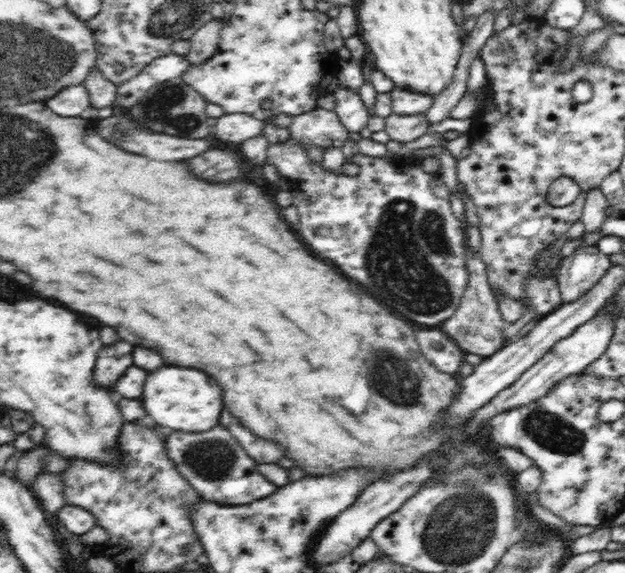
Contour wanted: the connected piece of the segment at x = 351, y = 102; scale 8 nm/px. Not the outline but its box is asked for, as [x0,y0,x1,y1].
[335,88,369,133]

